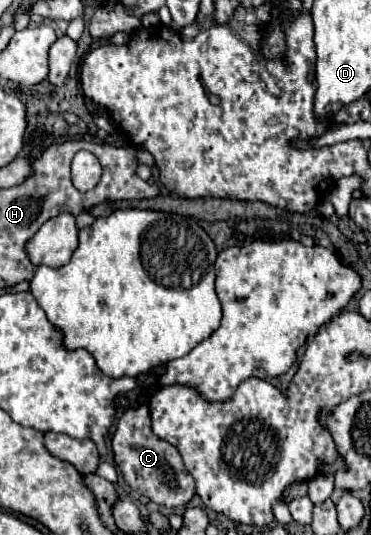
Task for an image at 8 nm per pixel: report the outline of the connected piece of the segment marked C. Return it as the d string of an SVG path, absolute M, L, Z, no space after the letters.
M140 406L124 412L124 416L116 424L116 432L112 438L112 452L124 480L134 490L148 496L152 502L174 508L174 506L188 504L190 498L194 496L194 478L186 470L178 450L166 440L154 436L150 428L148 406Z

